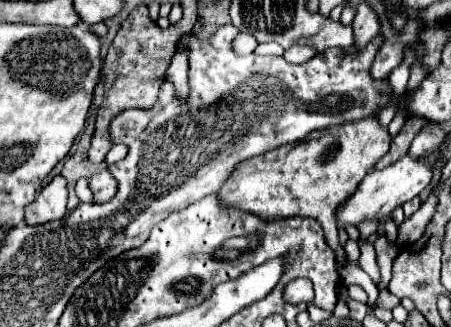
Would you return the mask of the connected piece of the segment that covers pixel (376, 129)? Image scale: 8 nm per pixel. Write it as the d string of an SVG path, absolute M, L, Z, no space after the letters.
M378 115L328 129L316 129L304 141L282 145L268 155L258 155L256 159L248 159L248 163L240 163L236 173L232 173L232 179L218 191L218 197L226 207L240 207L264 219L292 215L318 219L328 245L336 253L336 261L346 263L346 251L338 241L332 211L336 211L340 199L352 195L356 183L360 183L360 179L364 179L364 175L388 153L390 143L392 137L388 129L378 123Z

